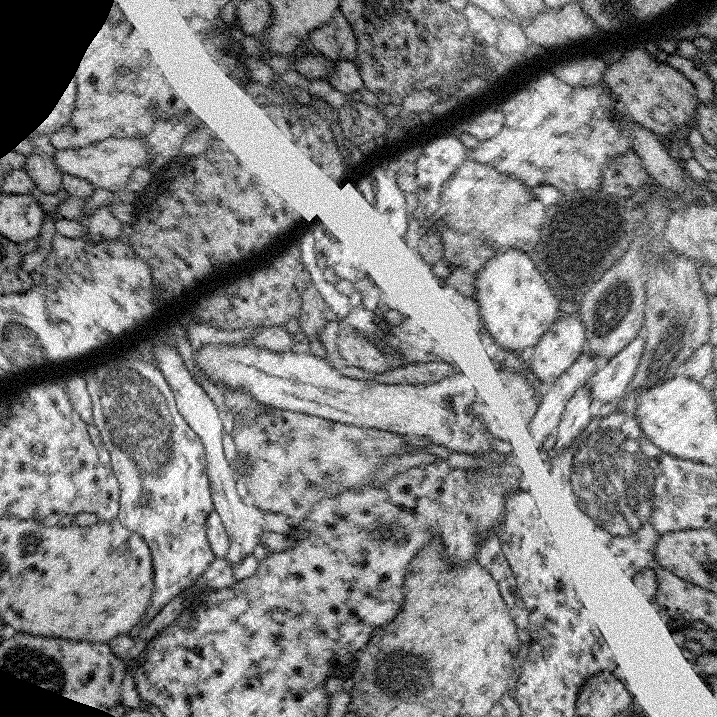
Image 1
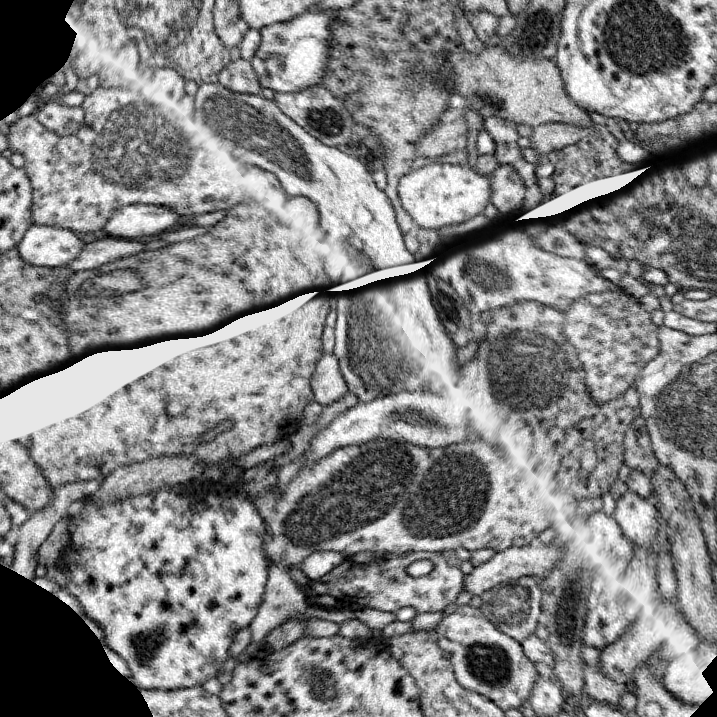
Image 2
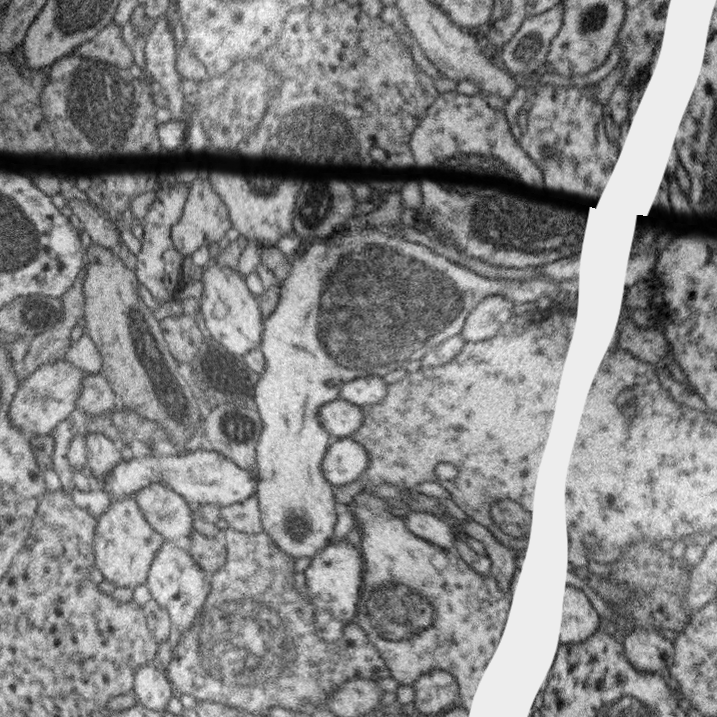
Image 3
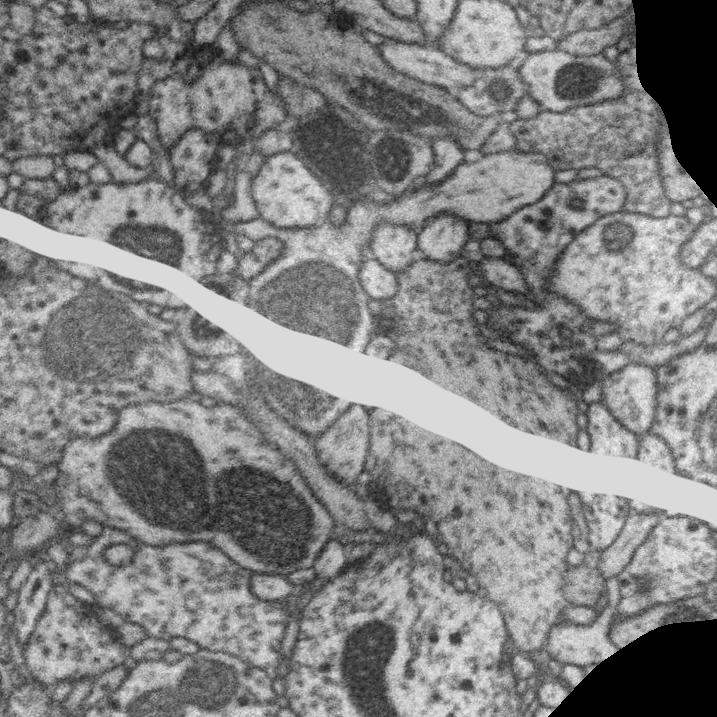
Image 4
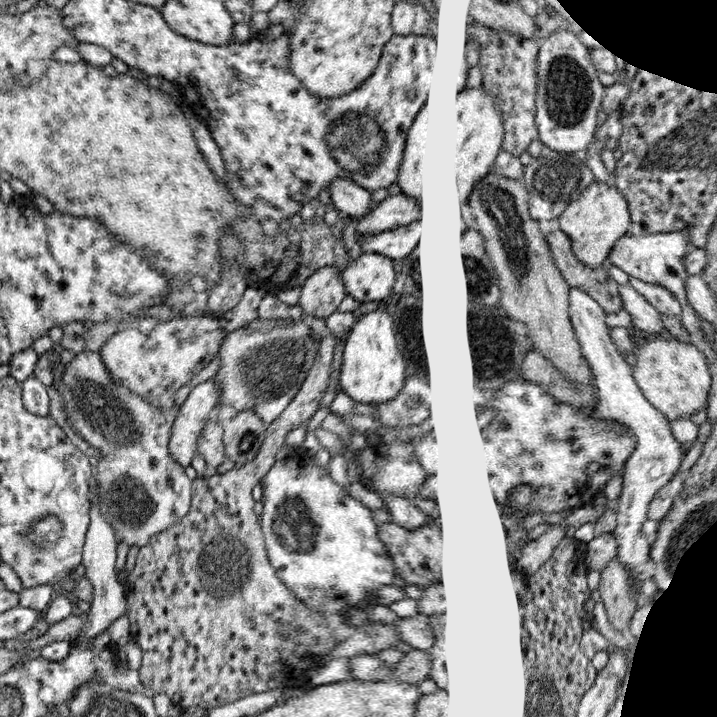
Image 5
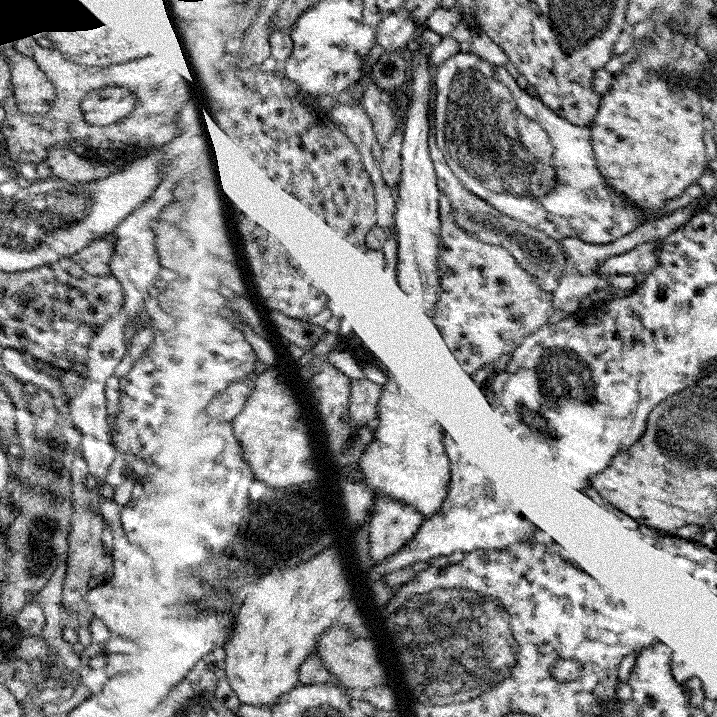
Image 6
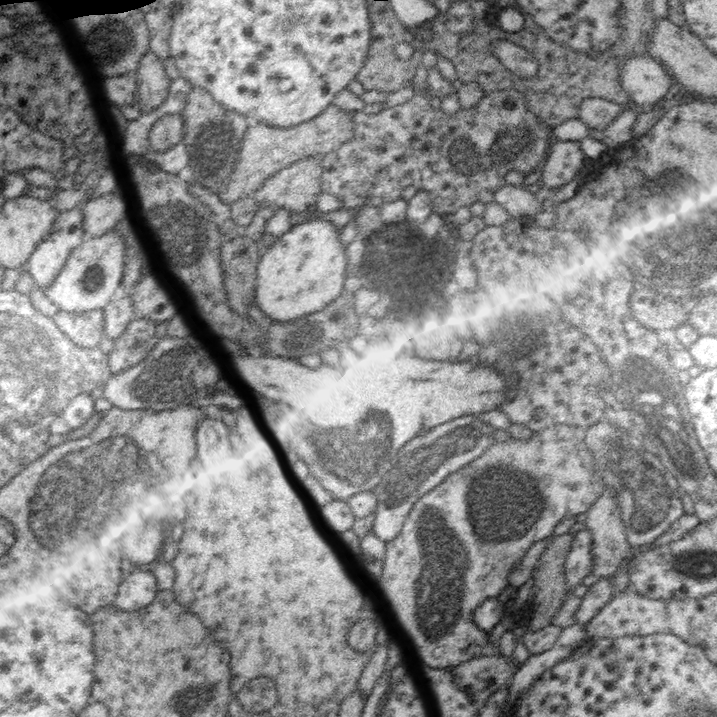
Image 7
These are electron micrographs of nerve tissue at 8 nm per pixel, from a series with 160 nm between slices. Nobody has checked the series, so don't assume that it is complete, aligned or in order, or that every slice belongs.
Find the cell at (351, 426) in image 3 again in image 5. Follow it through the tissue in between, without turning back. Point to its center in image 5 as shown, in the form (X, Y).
(368, 278)

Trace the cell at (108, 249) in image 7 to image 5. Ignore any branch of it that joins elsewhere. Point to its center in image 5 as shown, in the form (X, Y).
(652, 465)

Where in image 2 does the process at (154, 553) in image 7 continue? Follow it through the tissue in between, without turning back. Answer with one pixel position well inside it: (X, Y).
(140, 221)

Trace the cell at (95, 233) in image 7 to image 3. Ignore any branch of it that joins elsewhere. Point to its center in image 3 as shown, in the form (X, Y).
(103, 454)

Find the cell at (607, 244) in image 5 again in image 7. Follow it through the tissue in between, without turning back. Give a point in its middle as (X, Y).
(17, 229)

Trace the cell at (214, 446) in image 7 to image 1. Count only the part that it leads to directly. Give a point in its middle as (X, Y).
(612, 381)

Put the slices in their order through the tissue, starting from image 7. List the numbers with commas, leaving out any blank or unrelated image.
7, 2, 3, 4, 5, 1, 6

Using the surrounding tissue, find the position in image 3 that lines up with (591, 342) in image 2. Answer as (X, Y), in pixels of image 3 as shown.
(259, 121)

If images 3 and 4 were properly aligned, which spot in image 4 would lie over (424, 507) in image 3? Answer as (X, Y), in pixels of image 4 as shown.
(511, 304)

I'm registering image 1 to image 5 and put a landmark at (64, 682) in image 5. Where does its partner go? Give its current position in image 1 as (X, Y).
(76, 327)

